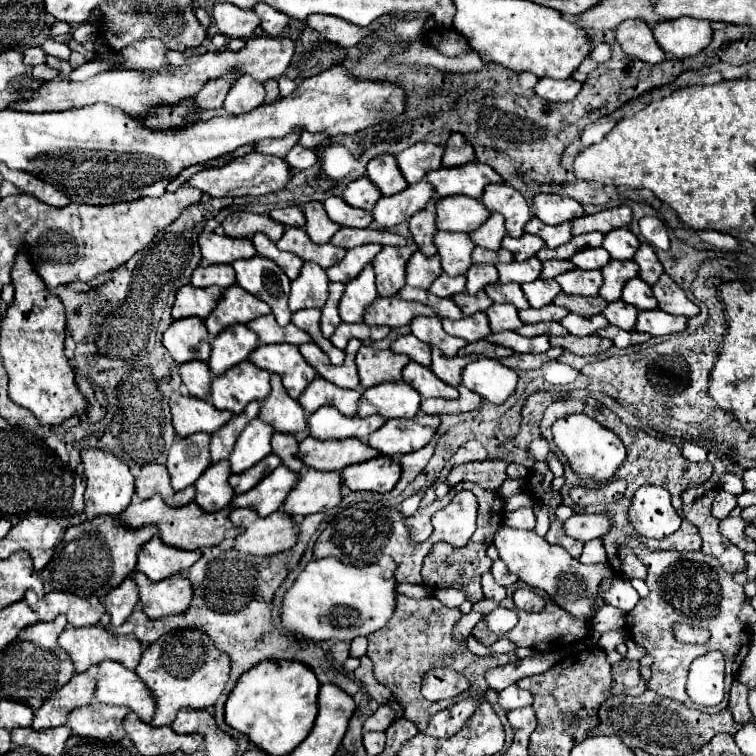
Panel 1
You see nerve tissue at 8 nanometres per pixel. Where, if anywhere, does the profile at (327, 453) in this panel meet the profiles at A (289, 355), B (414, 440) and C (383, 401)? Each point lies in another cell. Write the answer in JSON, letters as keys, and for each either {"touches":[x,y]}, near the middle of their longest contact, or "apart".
{"A":"apart","B":{"touches":[373,448]},"C":"apart"}

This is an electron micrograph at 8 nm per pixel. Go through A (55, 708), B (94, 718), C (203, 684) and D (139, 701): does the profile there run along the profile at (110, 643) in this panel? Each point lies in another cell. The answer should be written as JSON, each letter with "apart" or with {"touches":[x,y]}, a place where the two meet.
{"A":{"touches":[86,669]},"B":"apart","C":{"touches":[139,661]},"D":{"touches":[118,662]}}

